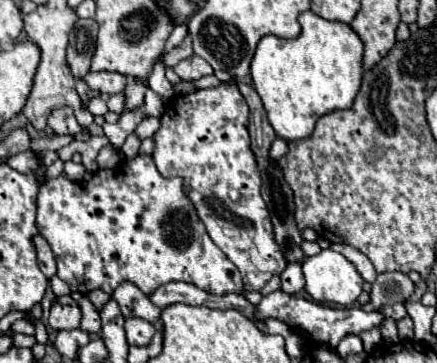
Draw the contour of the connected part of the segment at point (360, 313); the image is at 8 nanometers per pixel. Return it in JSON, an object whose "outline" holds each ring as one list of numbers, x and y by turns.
{"outline":[[274,291,266,295,258,305,258,319,266,317,276,317,296,331,302,331,304,335,310,335,318,343,326,343,328,347,336,347,338,341,346,335,360,335,362,331,380,327,384,321,384,315,380,311,364,311,362,307,346,307,346,309,336,309,336,307,324,307,318,303,312,303,308,299,302,299,298,295,286,295,282,291]]}

